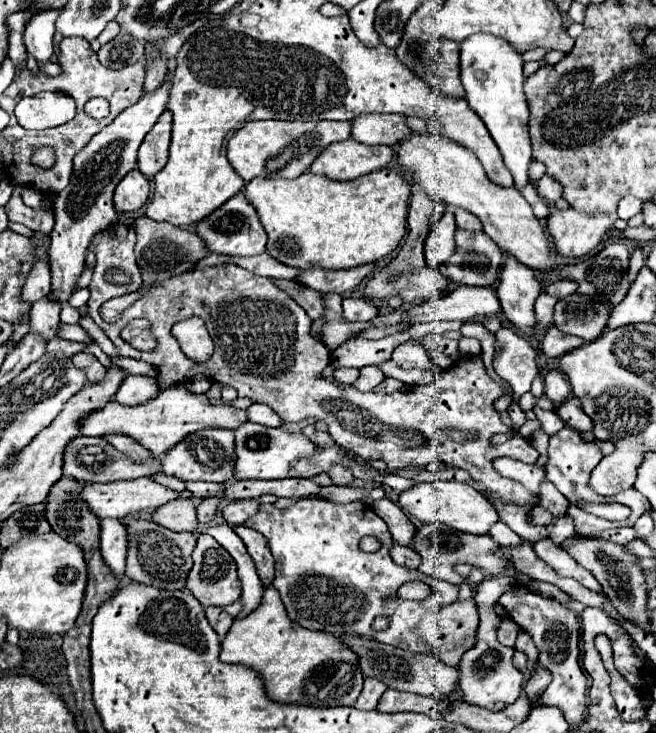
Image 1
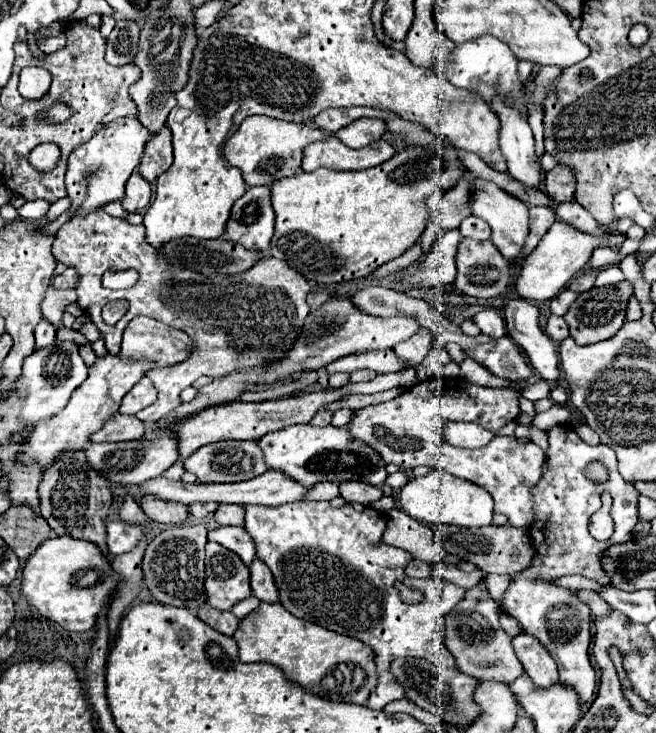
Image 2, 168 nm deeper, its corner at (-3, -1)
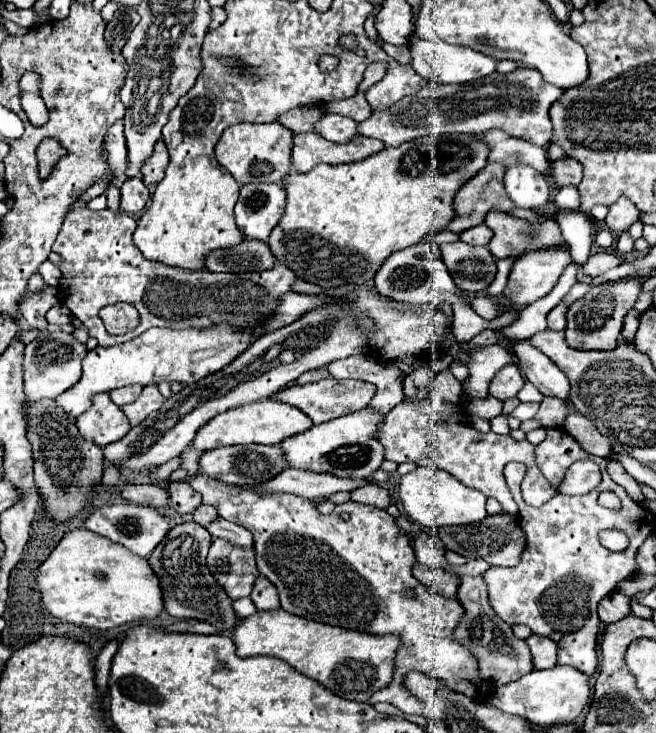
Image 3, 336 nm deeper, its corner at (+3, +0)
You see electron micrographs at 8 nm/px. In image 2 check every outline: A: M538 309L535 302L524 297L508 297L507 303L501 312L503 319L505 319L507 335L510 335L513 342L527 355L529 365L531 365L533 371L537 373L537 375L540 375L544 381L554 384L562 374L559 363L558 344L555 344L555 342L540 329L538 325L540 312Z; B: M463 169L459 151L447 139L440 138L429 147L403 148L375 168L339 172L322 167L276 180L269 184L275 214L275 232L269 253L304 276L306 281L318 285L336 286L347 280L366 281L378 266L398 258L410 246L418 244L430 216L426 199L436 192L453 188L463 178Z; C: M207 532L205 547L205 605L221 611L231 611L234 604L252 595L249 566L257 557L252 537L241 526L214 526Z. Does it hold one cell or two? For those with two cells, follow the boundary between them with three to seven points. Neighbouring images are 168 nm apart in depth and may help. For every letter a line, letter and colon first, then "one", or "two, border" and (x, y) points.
A: one
B: one
C: two, border (209, 541), (215, 541), (231, 549), (248, 566)

